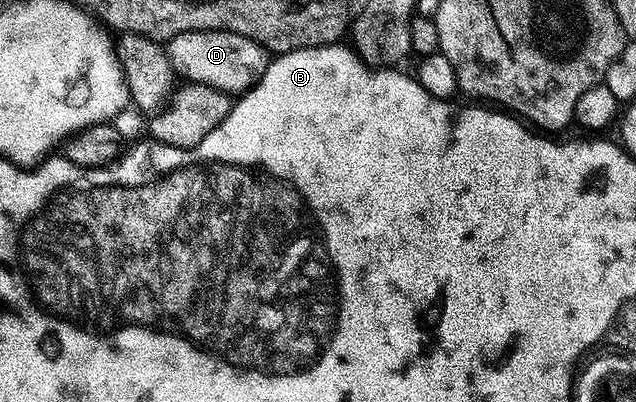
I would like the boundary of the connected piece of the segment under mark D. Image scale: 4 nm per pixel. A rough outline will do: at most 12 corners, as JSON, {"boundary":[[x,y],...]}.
{"boundary":[[233,31],[165,48],[180,78],[228,95],[254,87],[266,49]]}

